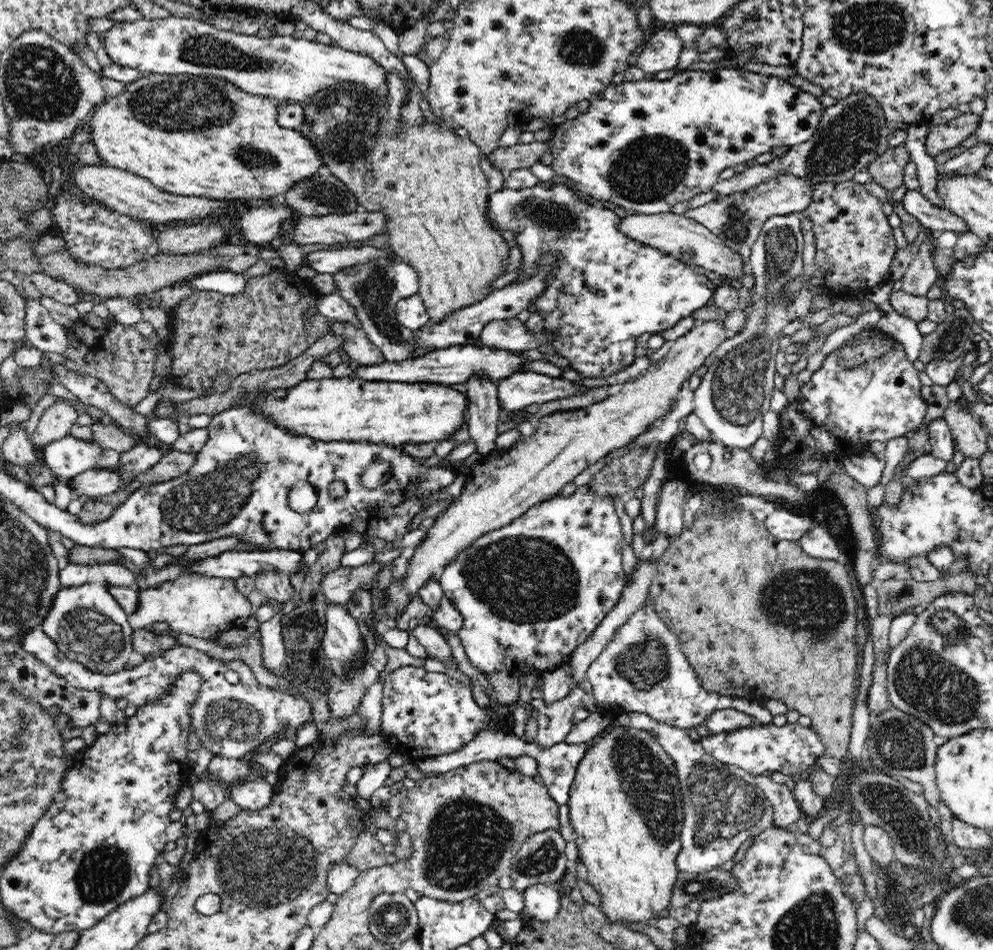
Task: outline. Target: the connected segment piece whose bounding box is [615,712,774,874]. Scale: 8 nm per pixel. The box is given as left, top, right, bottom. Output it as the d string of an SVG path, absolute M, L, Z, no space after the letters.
M624 712L615 719L615 725L647 729L674 761L685 812L680 836L682 848L676 860L681 872L703 874L718 869L745 840L774 826L772 805L764 792L753 786L755 776L704 753L704 747L690 739L687 731L655 722L640 712Z

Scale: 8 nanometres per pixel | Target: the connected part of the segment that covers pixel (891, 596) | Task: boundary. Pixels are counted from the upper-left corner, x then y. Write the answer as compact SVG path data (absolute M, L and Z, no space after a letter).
M970 573L950 575L947 579L933 582L918 582L909 577L890 578L885 582L874 580L879 615L902 615L917 606L932 604L933 600L944 593L973 592L973 577Z

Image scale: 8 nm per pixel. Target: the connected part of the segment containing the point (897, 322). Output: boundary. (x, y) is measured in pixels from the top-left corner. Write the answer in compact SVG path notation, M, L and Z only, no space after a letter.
M891 280L890 284L886 284L886 288L878 288L874 296L865 296L865 298L880 306L882 318L876 322L876 329L893 337L898 345L904 348L907 357L912 362L916 362L925 338L918 329L918 323L894 310L888 301L893 283L894 280Z

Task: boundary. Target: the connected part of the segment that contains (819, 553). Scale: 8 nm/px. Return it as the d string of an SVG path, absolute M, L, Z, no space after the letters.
M817 525L804 532L798 542L808 556L821 560L843 560L846 556L840 550L840 544L826 528Z

